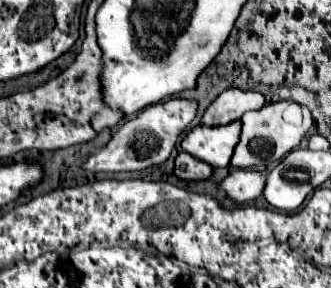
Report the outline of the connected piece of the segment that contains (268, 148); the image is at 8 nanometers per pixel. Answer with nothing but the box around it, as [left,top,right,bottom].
[230,101,314,169]

